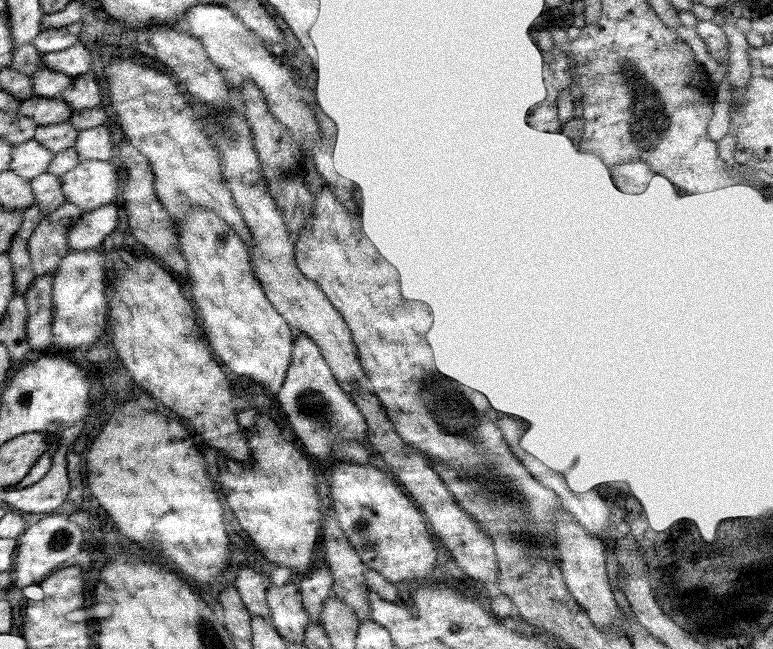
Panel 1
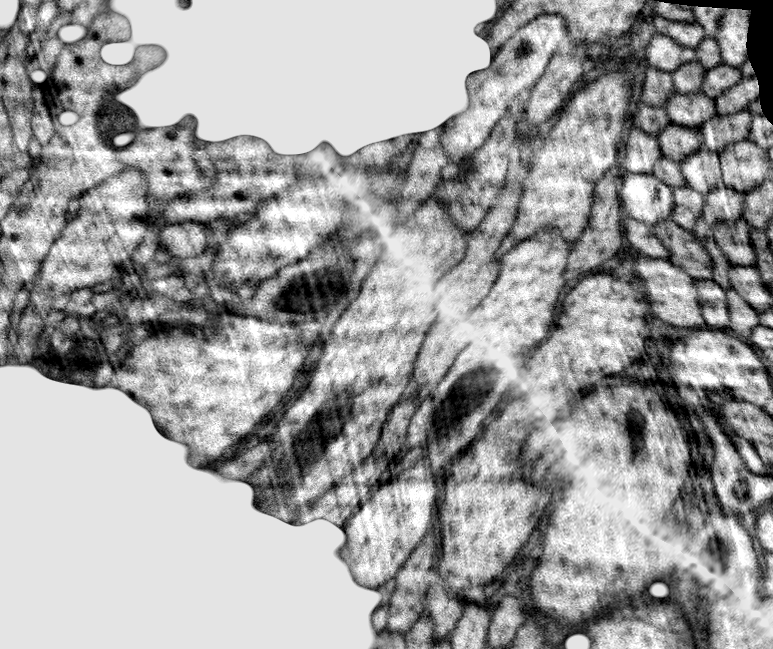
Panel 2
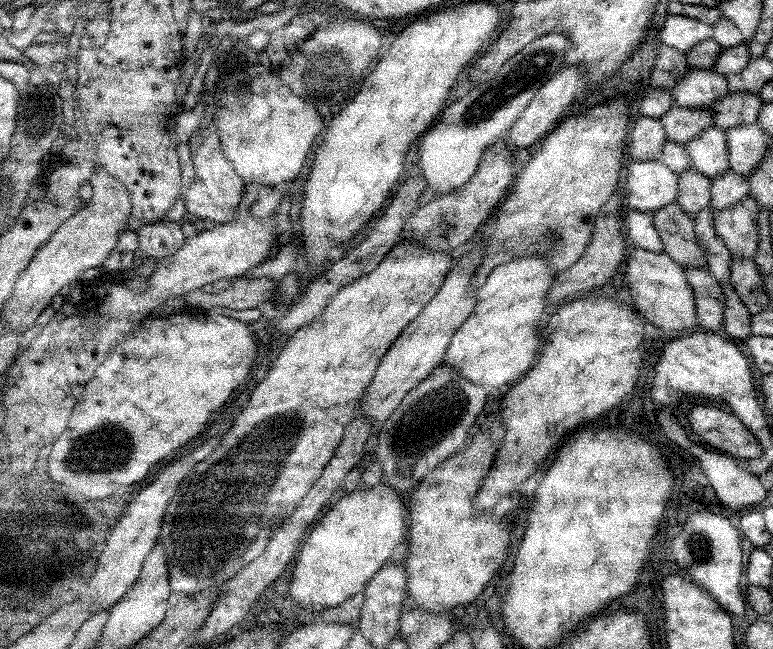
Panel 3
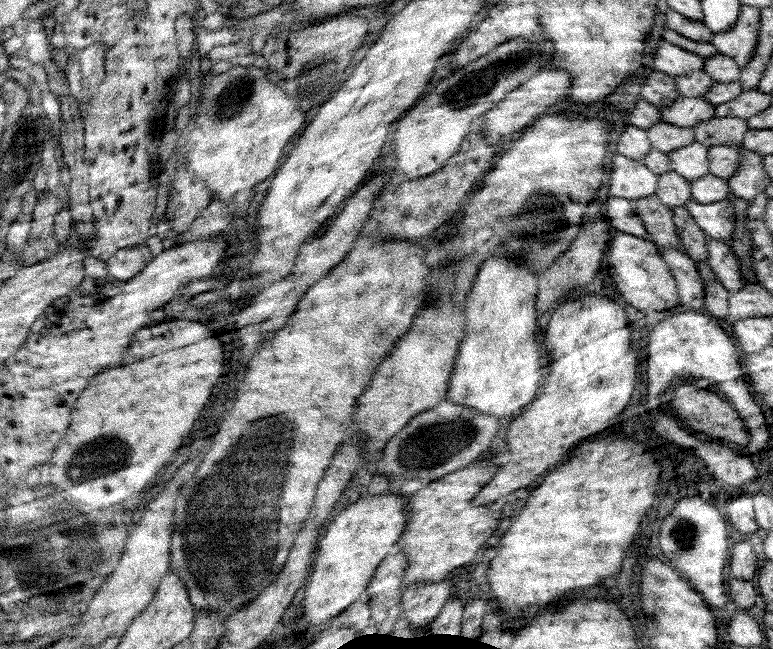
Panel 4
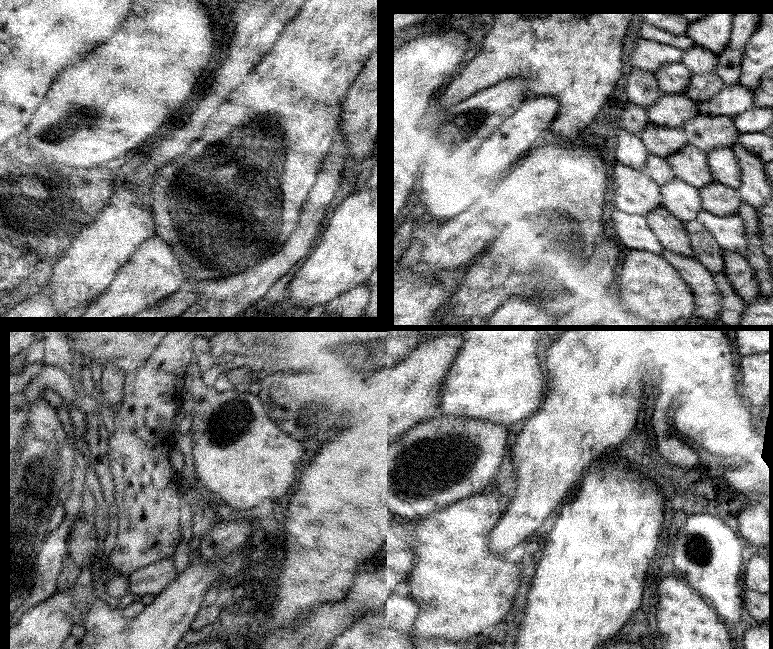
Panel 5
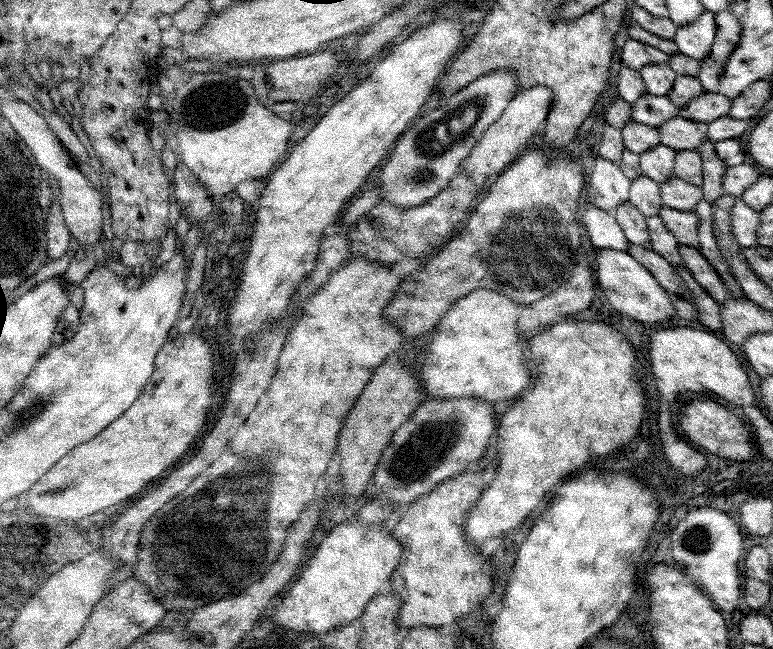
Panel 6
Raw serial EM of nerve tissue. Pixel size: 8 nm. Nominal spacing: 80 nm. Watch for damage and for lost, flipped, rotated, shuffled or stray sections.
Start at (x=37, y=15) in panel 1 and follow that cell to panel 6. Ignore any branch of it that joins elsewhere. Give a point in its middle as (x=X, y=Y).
(x=683, y=6)

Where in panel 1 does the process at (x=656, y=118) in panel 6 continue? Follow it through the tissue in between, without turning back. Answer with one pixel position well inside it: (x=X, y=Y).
(x=55, y=111)

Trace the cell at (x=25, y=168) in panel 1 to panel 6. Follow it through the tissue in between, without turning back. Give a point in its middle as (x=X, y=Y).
(x=658, y=164)

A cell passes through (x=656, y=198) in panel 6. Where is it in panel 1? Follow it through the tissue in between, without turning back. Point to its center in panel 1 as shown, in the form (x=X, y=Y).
(x=48, y=193)

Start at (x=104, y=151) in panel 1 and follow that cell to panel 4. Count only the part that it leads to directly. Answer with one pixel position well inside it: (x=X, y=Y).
(x=634, y=144)

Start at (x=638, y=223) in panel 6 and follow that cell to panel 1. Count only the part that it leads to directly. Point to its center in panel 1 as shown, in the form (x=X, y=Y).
(x=49, y=240)

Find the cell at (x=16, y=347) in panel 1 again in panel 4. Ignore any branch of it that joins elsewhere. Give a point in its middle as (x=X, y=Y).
(x=717, y=297)

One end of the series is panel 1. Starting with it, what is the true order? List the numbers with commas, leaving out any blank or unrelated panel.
1, 2, 3, 4, 5, 6

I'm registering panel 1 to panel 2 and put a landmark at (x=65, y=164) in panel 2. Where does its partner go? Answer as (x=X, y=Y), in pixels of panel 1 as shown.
(x=700, y=161)

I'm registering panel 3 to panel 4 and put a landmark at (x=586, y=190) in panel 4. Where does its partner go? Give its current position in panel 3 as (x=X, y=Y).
(x=594, y=204)

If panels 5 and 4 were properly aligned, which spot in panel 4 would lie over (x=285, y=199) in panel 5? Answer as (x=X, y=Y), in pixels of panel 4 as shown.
(x=280, y=521)

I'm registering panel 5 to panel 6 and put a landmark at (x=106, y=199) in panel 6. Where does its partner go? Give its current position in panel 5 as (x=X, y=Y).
(x=113, y=529)

